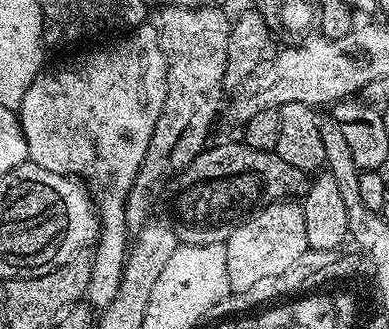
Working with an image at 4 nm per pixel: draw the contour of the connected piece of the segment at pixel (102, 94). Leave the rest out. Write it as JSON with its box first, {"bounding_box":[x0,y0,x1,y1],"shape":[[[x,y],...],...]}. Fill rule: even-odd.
{"bounding_box":[18,21,167,311],"shape":[[[146,21],[121,37],[112,45],[94,50],[86,59],[80,55],[47,64],[29,84],[18,110],[29,160],[45,170],[73,176],[88,184],[98,210],[99,234],[93,246],[86,299],[98,311],[111,305],[120,287],[130,235],[124,219],[126,196],[139,173],[167,95],[167,61],[160,47],[157,26]]]}

